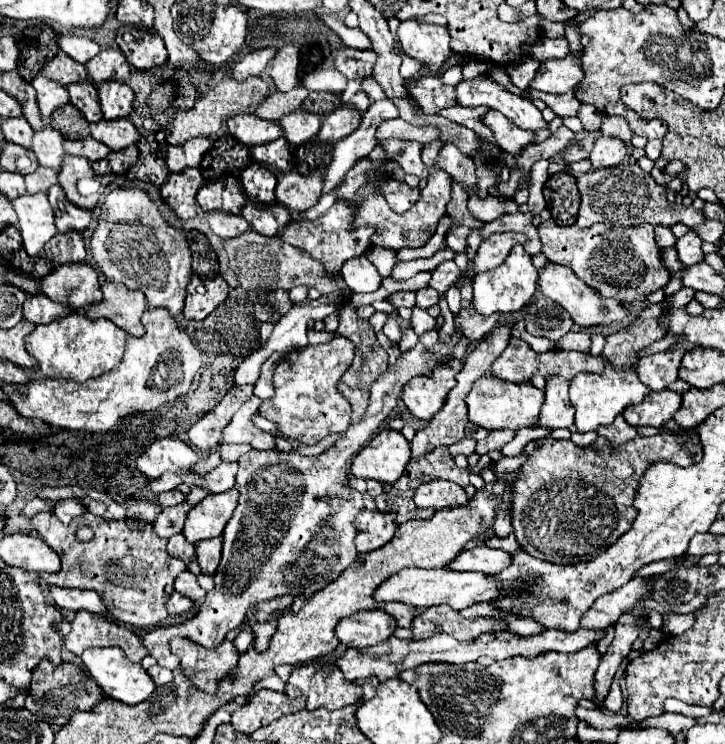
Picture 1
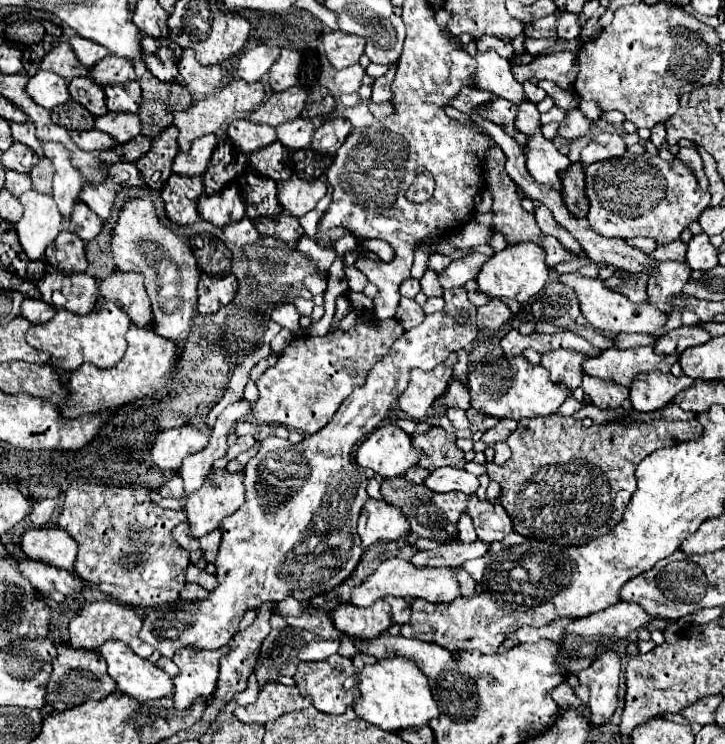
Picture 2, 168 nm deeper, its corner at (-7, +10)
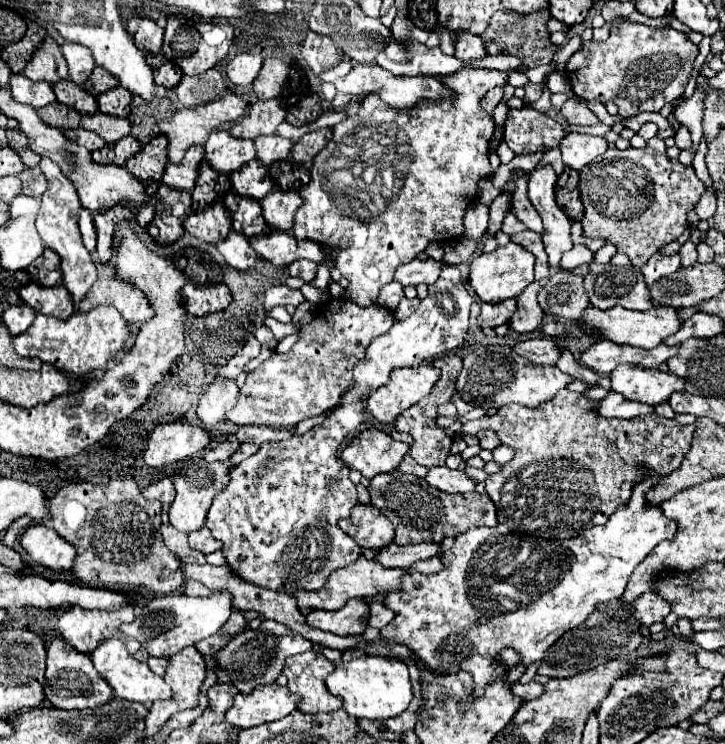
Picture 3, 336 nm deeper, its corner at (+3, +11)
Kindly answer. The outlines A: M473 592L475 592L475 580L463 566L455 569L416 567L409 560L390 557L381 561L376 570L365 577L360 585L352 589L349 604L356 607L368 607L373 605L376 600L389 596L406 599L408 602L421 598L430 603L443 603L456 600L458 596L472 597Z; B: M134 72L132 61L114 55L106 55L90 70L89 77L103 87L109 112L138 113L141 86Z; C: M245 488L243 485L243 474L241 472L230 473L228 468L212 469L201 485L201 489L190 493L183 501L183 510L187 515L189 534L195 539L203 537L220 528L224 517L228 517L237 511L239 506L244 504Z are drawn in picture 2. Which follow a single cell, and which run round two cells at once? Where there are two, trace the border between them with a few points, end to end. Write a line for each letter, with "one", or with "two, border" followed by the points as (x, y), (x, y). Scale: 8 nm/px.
A: two, border (455, 569), (454, 576), (458, 581), (461, 595)
B: two, border (136, 80), (109, 84), (103, 88)
C: one

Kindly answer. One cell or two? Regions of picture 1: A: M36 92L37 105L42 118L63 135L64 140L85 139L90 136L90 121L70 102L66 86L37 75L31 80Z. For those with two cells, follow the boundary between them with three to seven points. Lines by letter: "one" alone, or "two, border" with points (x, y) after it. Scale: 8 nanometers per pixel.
A: two, border (69, 102), (59, 106), (49, 116), (48, 120)

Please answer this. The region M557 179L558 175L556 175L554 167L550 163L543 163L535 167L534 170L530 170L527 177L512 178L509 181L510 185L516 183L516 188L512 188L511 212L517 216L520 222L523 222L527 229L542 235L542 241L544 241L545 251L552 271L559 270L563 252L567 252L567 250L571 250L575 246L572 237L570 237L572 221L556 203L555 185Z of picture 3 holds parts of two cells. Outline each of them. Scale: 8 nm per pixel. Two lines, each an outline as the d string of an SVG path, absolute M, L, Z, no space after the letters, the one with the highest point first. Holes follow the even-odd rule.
M550 163L539 164L527 173L527 194L542 219L545 251L552 271L559 270L563 252L575 245L570 237L572 221L556 203L555 185L558 179Z
M528 177L517 179L512 178L509 181L510 185L516 183L516 188L512 188L513 198L511 212L517 216L520 222L523 222L527 229L538 233L538 235L543 235L545 234L544 225L538 211L529 200L527 194L527 181Z

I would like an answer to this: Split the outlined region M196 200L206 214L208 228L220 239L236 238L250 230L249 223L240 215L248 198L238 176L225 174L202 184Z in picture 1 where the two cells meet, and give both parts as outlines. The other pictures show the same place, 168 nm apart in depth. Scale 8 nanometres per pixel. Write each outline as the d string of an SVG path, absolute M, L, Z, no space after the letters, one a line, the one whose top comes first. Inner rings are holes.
M225 174L202 184L196 200L202 212L225 211L226 214L241 214L241 208L248 203L238 176Z
M219 210L207 211L205 214L208 228L222 240L236 238L250 230L249 223L240 214L226 214Z

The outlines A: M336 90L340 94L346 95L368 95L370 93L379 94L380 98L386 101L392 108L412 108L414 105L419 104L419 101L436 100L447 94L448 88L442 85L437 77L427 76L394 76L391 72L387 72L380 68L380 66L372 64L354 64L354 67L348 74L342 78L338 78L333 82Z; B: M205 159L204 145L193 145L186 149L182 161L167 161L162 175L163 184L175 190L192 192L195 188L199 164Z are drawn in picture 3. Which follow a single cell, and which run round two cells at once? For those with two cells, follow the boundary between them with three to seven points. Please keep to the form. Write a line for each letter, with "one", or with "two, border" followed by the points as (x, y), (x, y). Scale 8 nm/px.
A: one
B: one

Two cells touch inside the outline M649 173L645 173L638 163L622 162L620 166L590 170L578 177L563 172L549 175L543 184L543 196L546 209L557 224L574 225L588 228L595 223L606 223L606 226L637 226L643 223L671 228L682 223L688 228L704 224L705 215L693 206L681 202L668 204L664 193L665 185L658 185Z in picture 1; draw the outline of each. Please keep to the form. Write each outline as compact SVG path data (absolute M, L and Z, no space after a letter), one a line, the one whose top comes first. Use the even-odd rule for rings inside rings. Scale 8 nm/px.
M622 162L620 166L590 170L576 178L580 194L580 208L576 225L582 228L592 227L595 223L606 226L637 226L643 223L671 228L682 223L688 228L704 224L705 215L693 206L681 202L668 204L664 193L665 185L658 185L649 173L645 173L638 163Z
M563 172L549 175L543 184L543 196L546 209L557 224L574 225L580 208L580 194L576 185L576 176Z

